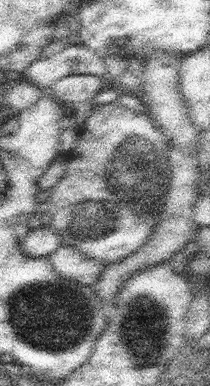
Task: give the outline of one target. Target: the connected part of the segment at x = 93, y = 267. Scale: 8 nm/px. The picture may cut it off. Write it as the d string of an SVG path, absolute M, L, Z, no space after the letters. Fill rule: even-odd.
M73 247L58 248L50 257L54 270L68 280L93 286L106 269L104 262L86 257L79 249Z

